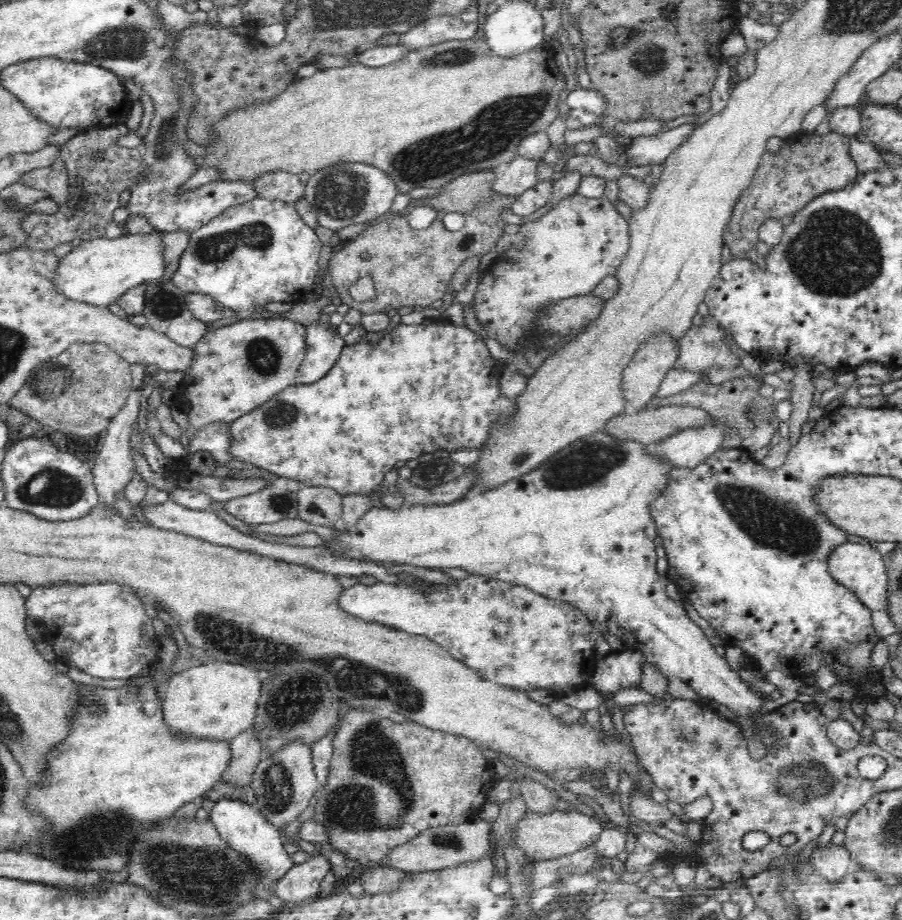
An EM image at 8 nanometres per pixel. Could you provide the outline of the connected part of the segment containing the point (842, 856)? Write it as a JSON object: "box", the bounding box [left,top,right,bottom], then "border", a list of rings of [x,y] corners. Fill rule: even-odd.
{"box":[810,844,853,882],"border":[[[824,844],[817,846],[810,852],[810,865],[814,872],[824,876],[830,882],[840,880],[844,874],[853,869],[850,852],[840,844]]]}

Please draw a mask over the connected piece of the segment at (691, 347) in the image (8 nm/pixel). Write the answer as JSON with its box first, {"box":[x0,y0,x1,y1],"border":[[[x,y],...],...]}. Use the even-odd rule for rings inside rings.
{"box":[674,322,741,374],"border":[[[705,322],[702,326],[692,325],[690,330],[680,338],[679,346],[680,352],[678,352],[678,360],[674,364],[674,369],[704,374],[712,366],[719,368],[738,368],[741,366],[739,356],[734,354],[726,340],[723,328],[719,328],[718,325]]]}

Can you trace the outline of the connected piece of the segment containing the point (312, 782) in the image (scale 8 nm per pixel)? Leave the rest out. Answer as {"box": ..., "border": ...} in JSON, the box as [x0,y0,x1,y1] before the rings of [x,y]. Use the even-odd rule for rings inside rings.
{"box":[251,740,319,829],"border":[[[298,740],[286,744],[274,756],[262,759],[254,772],[251,786],[256,794],[256,801],[251,804],[252,810],[257,811],[276,829],[288,828],[292,822],[298,820],[300,814],[308,810],[319,787],[314,773],[311,748]]]}

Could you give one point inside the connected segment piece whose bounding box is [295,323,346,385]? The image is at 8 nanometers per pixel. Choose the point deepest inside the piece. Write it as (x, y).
(324, 346)

